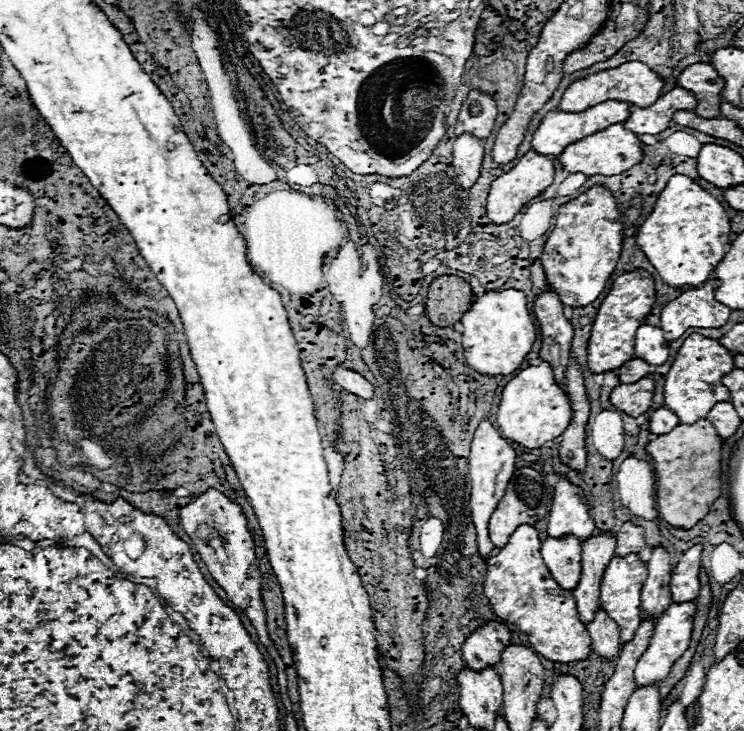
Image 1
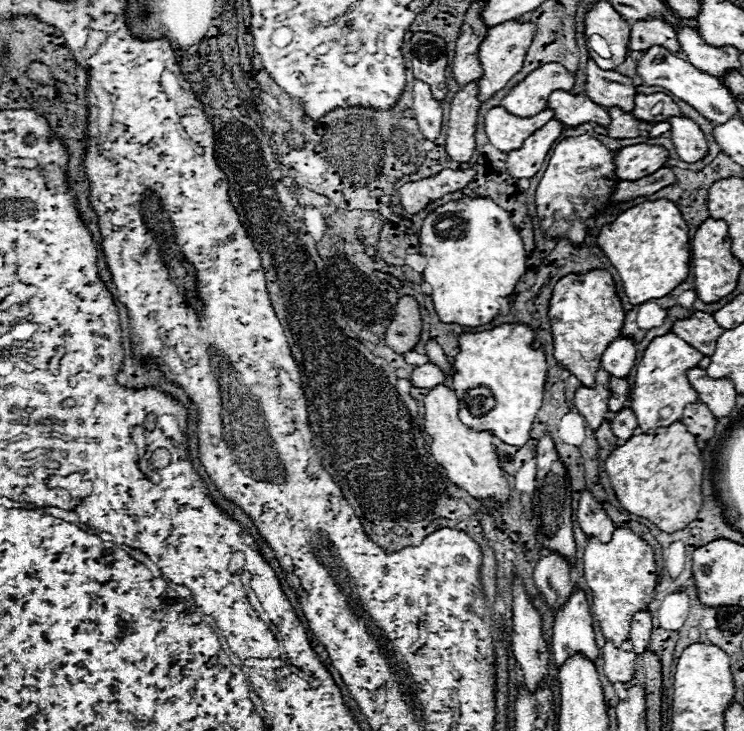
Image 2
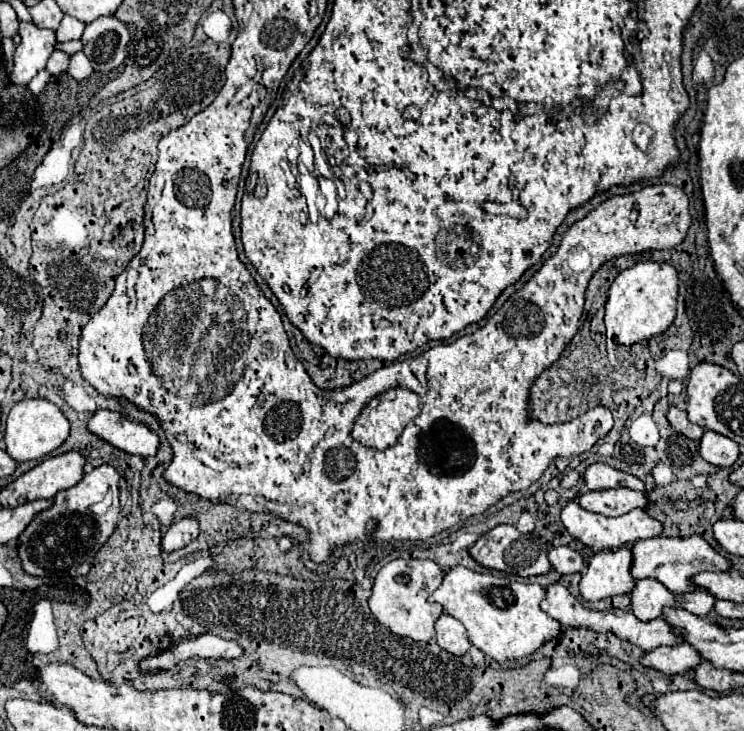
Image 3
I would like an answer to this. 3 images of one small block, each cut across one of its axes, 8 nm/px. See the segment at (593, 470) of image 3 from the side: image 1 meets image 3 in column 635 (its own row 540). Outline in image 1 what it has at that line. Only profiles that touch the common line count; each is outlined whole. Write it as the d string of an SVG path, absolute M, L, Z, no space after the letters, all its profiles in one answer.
M482 420L474 432L472 444L470 444L470 456L468 456L468 466L470 466L470 482L472 482L472 494L470 494L470 516L476 528L476 542L478 542L478 554L488 560L492 556L492 542L488 538L488 520L502 500L506 486L514 474L514 464L516 464L516 452L512 446L500 436L500 432L488 422Z

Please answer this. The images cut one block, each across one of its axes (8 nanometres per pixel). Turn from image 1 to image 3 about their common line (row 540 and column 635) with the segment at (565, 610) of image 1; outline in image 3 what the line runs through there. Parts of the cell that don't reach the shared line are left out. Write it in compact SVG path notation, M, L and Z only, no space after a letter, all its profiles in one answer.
M574 500L566 504L566 508L562 510L562 522L568 528L568 532L578 538L580 542L584 542L586 546L594 548L594 550L606 550L606 548L620 548L628 542L636 542L640 538L656 538L662 534L664 526L660 520L652 518L644 508L634 508L624 516L618 518L610 518L610 516L602 516L602 514L594 514L588 512L584 508L580 508Z

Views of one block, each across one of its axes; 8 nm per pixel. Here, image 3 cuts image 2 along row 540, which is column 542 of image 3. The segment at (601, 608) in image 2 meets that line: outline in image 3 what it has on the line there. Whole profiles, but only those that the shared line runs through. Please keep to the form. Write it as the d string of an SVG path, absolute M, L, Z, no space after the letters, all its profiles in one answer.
M454 566L444 576L442 586L430 596L432 602L442 604L446 614L458 618L464 624L470 642L496 662L524 658L536 652L548 640L564 634L564 626L540 608L542 598L546 598L546 590L540 584L478 574L464 566Z

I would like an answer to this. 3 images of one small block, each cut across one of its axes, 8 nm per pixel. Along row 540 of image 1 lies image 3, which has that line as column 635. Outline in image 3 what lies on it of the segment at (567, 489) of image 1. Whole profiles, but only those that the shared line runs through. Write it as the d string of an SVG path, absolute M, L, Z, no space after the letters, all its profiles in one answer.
M628 548L596 552L582 570L580 594L584 600L596 602L616 594L628 594L636 580L630 574L632 552Z

